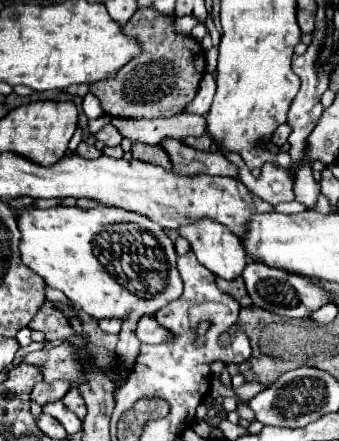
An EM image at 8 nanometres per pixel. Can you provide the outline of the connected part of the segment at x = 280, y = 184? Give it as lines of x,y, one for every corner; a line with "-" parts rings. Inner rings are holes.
223,152
223,154
227,160
239,166
241,182
245,182
245,186
249,186
249,190
253,190
253,194
257,194
261,200
277,205
295,199
290,166
286,169
277,168
273,162
265,162
265,166
261,168
261,176
255,178
239,154
235,152

